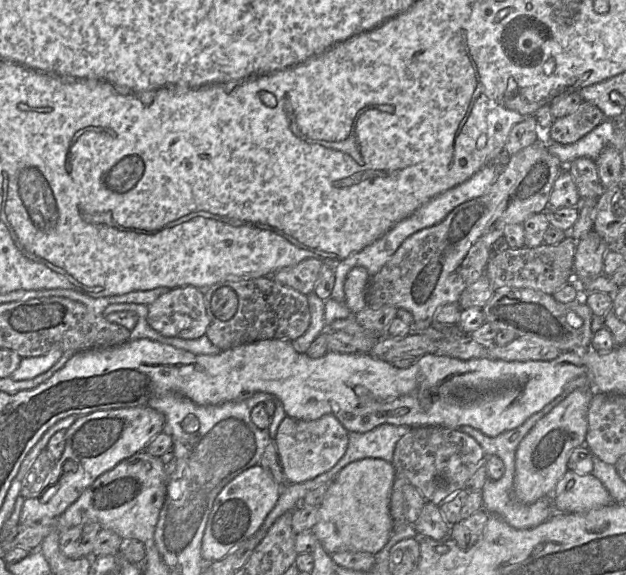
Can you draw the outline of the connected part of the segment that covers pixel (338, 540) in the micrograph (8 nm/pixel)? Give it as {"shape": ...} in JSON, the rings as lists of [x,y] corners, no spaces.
{"shape":[[[364,458],[346,465],[328,484],[328,490],[318,506],[319,520],[310,530],[329,554],[342,551],[380,552],[393,534],[393,521],[389,503],[396,470],[391,462],[376,458]]]}

